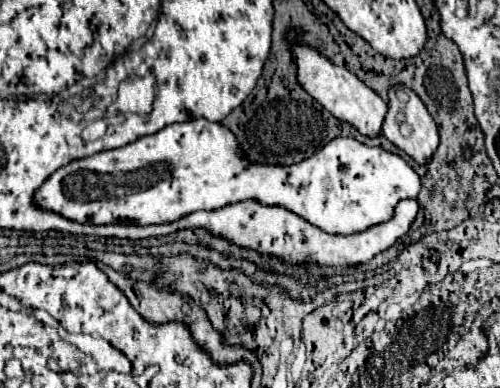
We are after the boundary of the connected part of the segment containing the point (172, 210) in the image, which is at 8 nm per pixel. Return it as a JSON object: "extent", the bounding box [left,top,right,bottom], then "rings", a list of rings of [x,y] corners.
{"extent":[33,118,421,234],"rings":[[[195,118],[181,124],[171,124],[157,134],[143,136],[127,146],[103,150],[93,156],[73,160],[53,172],[33,194],[37,208],[55,212],[79,224],[169,224],[197,210],[219,210],[223,206],[257,200],[265,206],[281,206],[301,216],[309,224],[329,234],[357,234],[371,226],[393,218],[399,200],[417,198],[421,182],[417,172],[397,154],[385,152],[379,146],[365,146],[353,138],[335,138],[321,152],[293,166],[249,166],[241,154],[235,154],[235,138],[221,124]]]}

